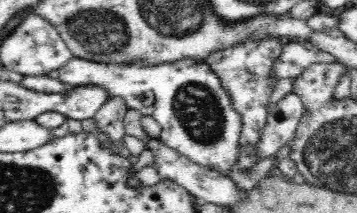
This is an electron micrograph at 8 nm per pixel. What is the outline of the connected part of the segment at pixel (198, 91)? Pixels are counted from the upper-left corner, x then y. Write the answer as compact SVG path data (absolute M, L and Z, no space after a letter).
M74 57L57 72L58 79L71 87L99 87L107 91L110 97L123 99L128 109L140 110L145 116L153 116L162 126L160 141L181 155L185 155L192 163L229 174L231 166L238 161L237 146L240 146L239 132L241 132L239 113L231 105L229 95L223 91L219 77L204 61L183 59L159 66L125 66L95 63Z

